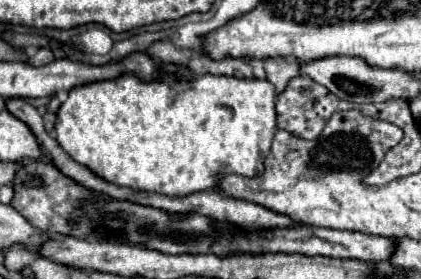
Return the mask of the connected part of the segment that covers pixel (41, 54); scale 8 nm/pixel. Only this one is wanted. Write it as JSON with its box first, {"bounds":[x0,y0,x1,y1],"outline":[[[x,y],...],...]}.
{"bounds":[29,48,55,66],"outline":[[[39,48],[33,56],[29,56],[29,64],[31,66],[45,66],[45,64],[49,64],[49,62],[53,62],[55,60],[55,54],[49,50],[49,48]]]}

